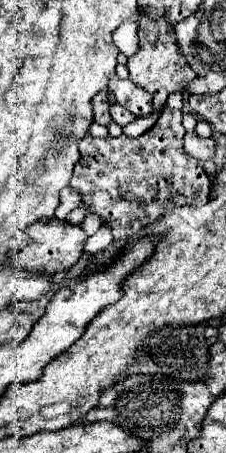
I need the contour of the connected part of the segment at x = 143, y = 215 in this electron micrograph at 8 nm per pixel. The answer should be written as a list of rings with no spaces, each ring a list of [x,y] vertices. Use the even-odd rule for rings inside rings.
[[[164,107],[158,121],[152,129],[142,133],[140,137],[104,137],[96,139],[92,135],[86,135],[80,139],[80,159],[74,167],[74,175],[70,179],[70,187],[76,189],[82,197],[82,203],[86,205],[86,213],[96,213],[102,219],[102,225],[110,227],[112,237],[130,237],[138,233],[142,227],[154,223],[164,209],[174,205],[204,205],[210,197],[210,179],[204,173],[204,167],[190,157],[182,147],[182,137],[186,129],[182,125],[182,111],[174,111],[170,107]]]

